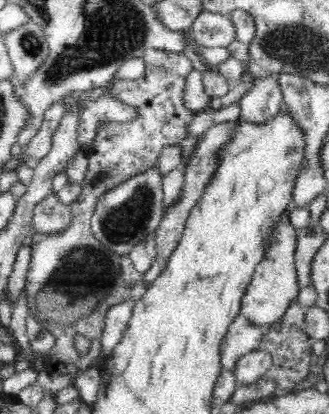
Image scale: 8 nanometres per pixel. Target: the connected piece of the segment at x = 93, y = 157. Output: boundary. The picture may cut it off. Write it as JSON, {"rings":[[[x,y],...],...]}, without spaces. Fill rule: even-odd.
{"rings":[[[148,48],[143,55],[145,60],[145,71],[137,79],[121,79],[113,84],[113,96],[123,101],[123,103],[135,107],[137,115],[129,123],[118,123],[105,125],[93,139],[93,144],[87,149],[88,168],[85,179],[82,182],[82,190],[79,195],[68,205],[71,219],[69,225],[55,233],[36,232],[31,237],[30,254],[31,263],[27,271],[26,287],[24,296],[28,309],[28,317],[36,320],[52,333],[56,338],[53,347],[50,349],[43,367],[53,367],[53,373],[73,374],[77,377],[91,365],[97,362],[100,356],[100,335],[103,331],[105,312],[110,305],[117,305],[118,302],[129,301],[130,287],[123,281],[120,267],[120,256],[111,252],[104,246],[91,230],[91,221],[96,203],[101,194],[120,181],[125,181],[134,173],[146,170],[149,166],[157,165],[159,151],[164,145],[179,144],[185,140],[189,134],[188,126],[196,117],[185,107],[183,103],[185,81],[193,63],[182,53],[153,50]],[[77,336],[85,336],[89,340],[89,347],[84,354],[81,354],[75,346]]]}

